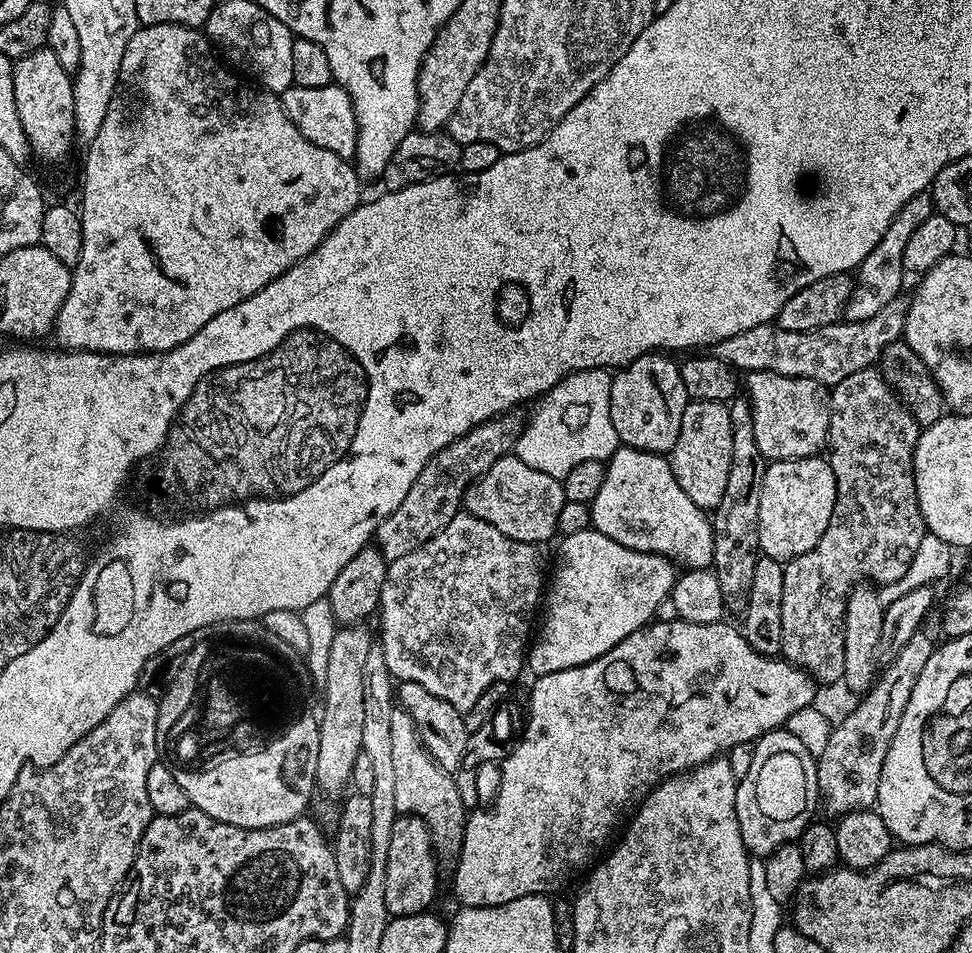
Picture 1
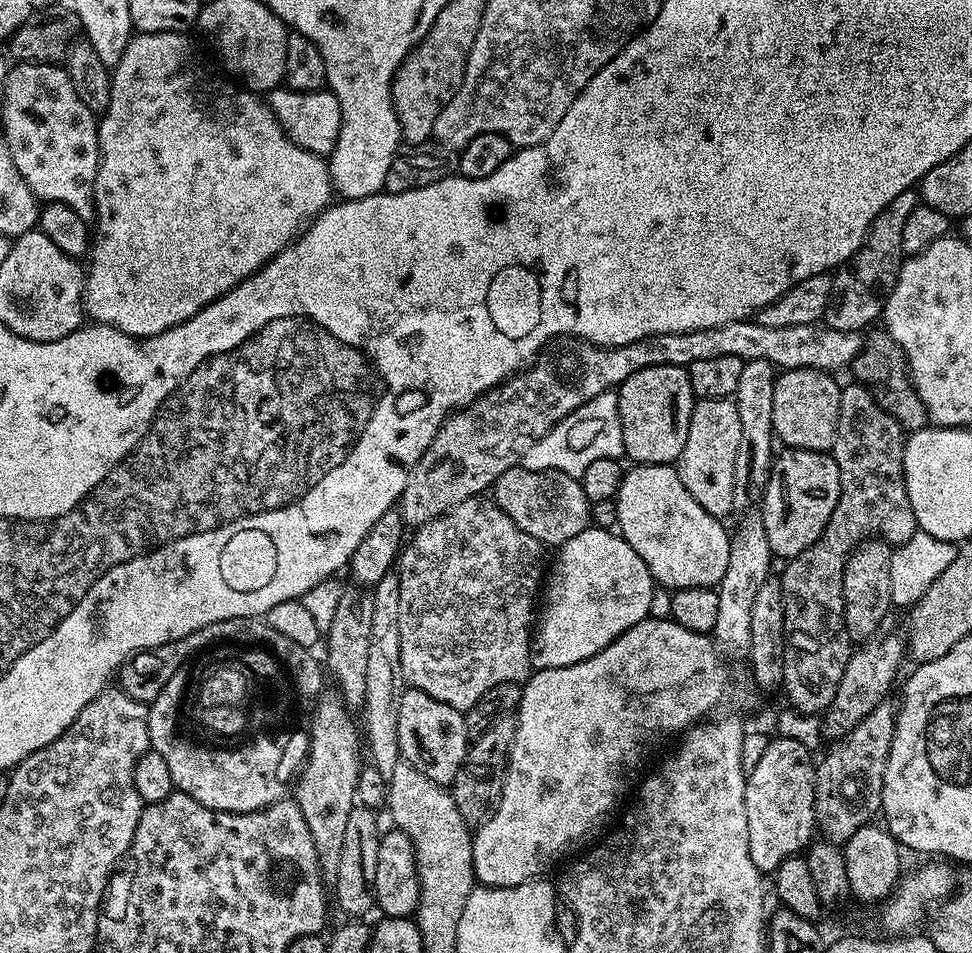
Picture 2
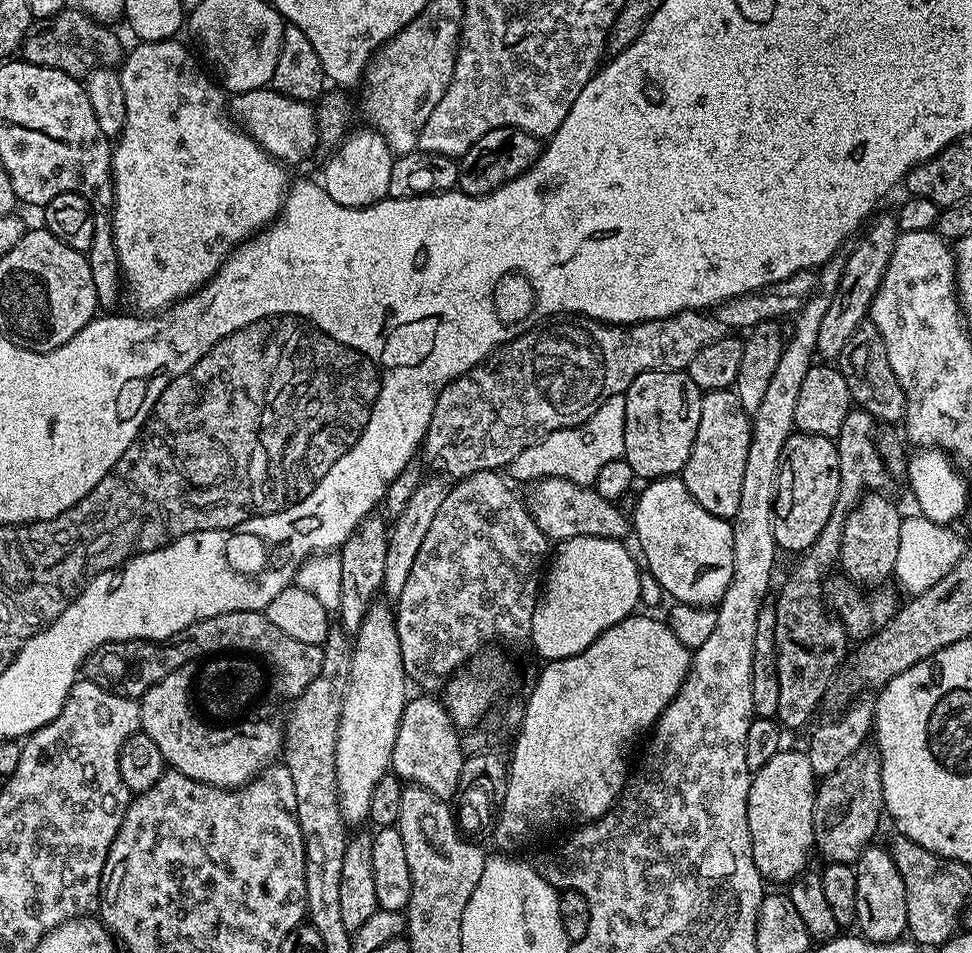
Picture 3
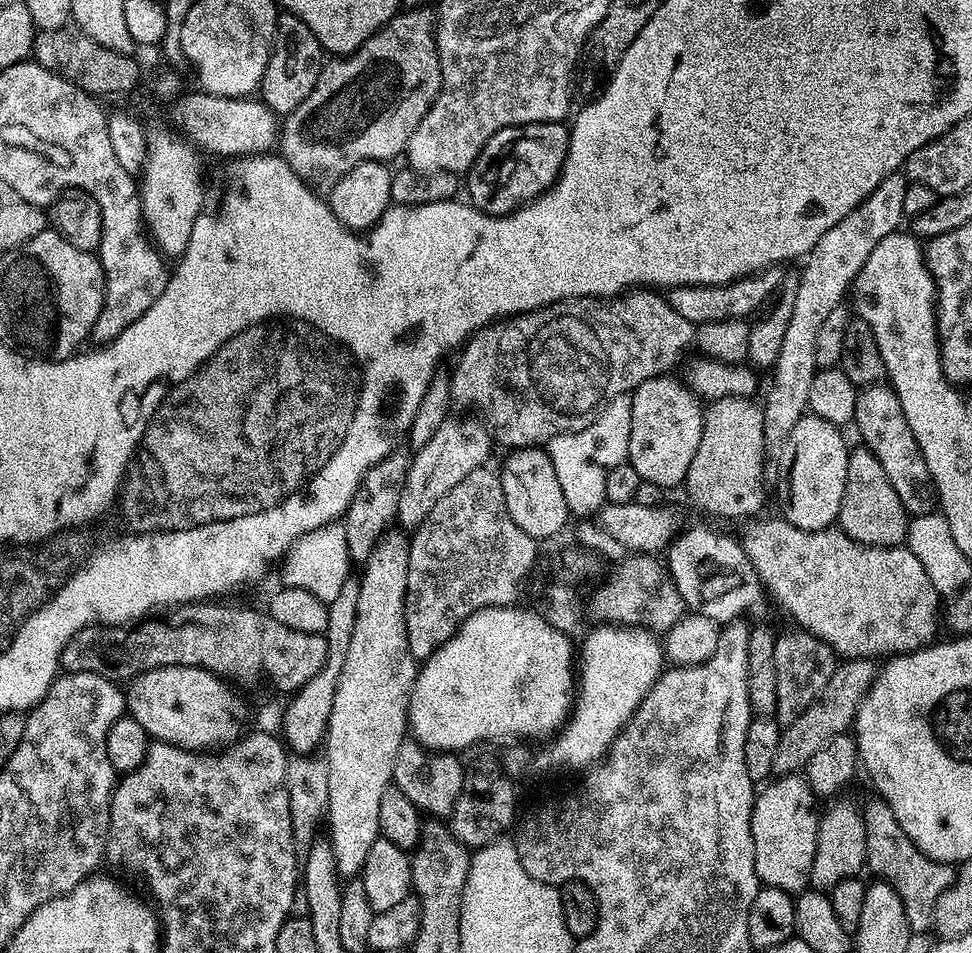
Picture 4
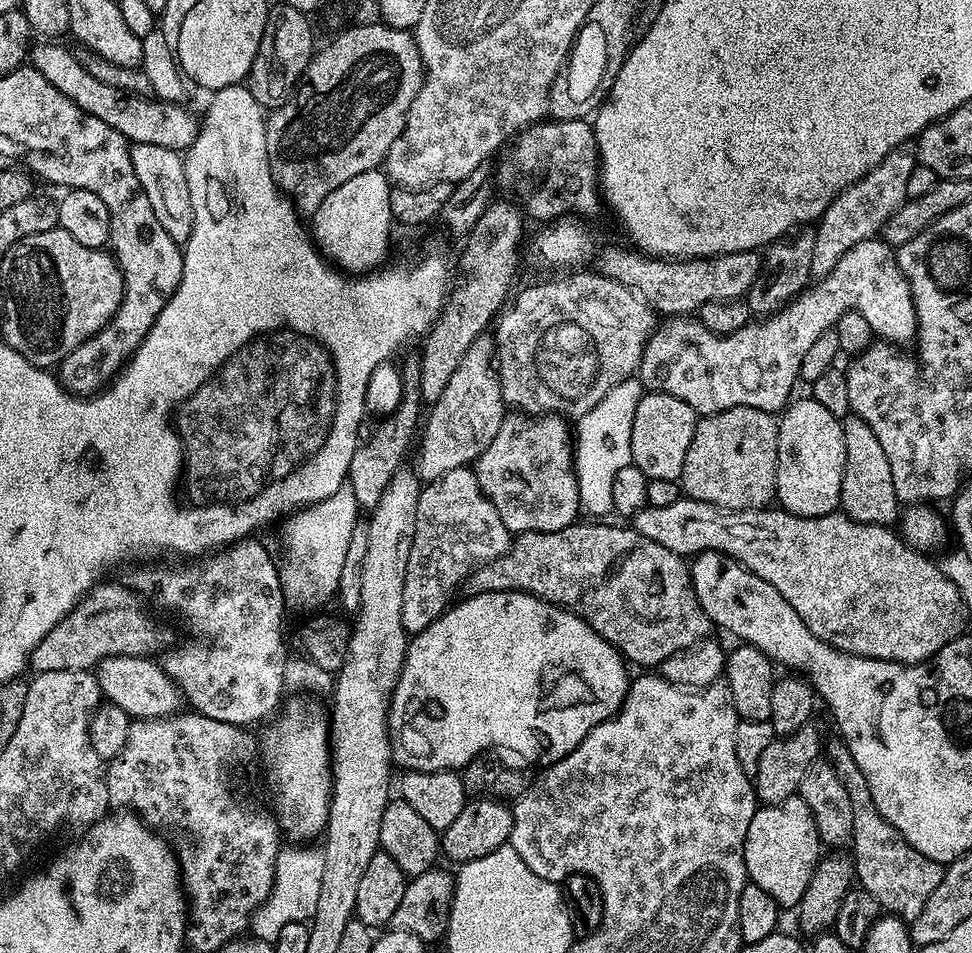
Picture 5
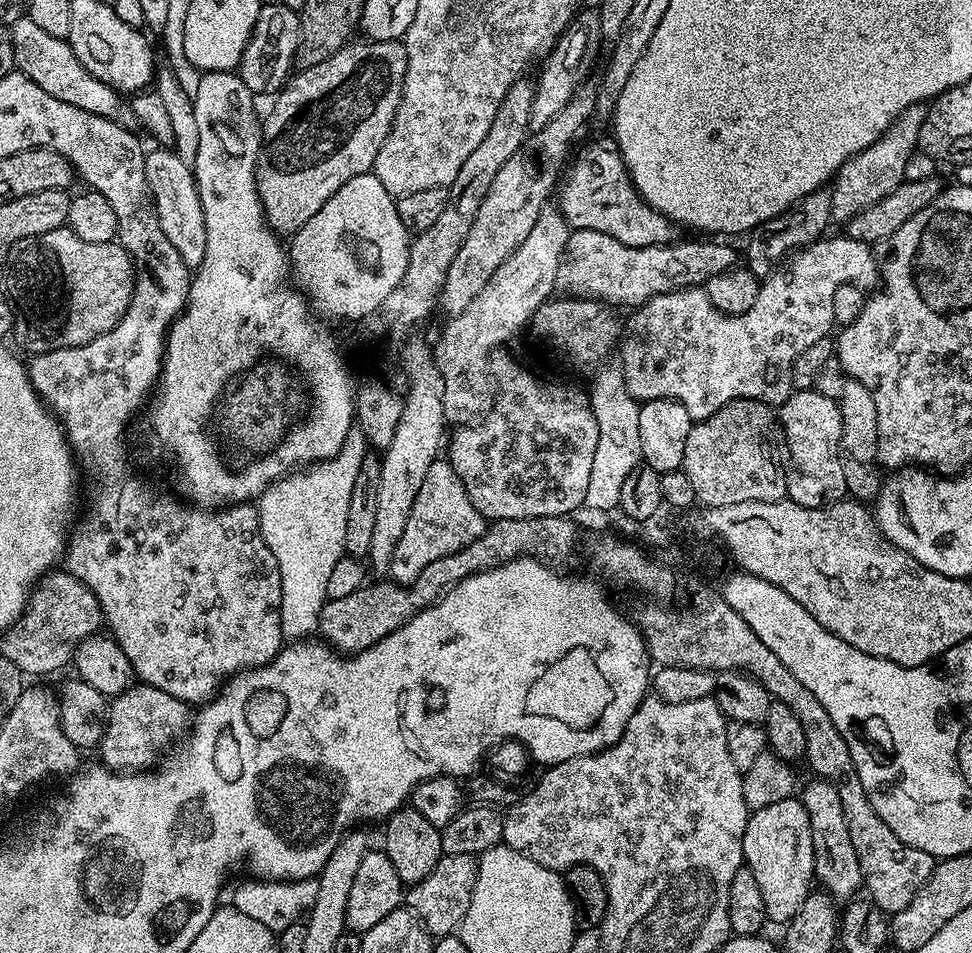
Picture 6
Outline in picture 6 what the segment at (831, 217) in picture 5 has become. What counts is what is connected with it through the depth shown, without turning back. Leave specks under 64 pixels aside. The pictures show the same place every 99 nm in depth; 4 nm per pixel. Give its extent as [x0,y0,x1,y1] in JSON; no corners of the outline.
[830,104,927,222]

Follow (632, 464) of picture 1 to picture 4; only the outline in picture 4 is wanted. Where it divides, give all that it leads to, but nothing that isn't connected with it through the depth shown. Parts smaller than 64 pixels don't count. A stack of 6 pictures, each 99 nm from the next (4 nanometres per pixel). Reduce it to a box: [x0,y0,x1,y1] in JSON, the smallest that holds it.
[666,524,766,622]

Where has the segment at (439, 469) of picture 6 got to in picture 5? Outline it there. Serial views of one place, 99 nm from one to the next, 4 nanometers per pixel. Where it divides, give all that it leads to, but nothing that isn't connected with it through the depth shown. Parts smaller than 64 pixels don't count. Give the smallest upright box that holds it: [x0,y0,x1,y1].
[402,467,513,634]

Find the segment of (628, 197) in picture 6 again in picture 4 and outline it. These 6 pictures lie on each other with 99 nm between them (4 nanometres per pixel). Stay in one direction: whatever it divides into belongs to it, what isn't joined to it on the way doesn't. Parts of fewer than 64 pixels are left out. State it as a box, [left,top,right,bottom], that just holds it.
[466,122,568,216]

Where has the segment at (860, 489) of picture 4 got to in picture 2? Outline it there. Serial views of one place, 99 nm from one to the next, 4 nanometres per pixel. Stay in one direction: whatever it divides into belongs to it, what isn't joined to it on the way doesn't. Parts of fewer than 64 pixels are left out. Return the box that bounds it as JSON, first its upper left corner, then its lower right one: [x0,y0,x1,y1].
[842,538,893,642]

